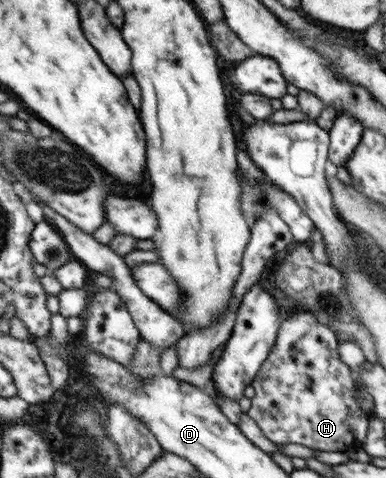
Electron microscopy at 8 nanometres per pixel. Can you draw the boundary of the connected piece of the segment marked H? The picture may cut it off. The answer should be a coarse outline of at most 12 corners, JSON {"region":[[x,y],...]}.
{"region":[[281,324],[247,414],[275,445],[359,449],[360,408],[335,332]]}

